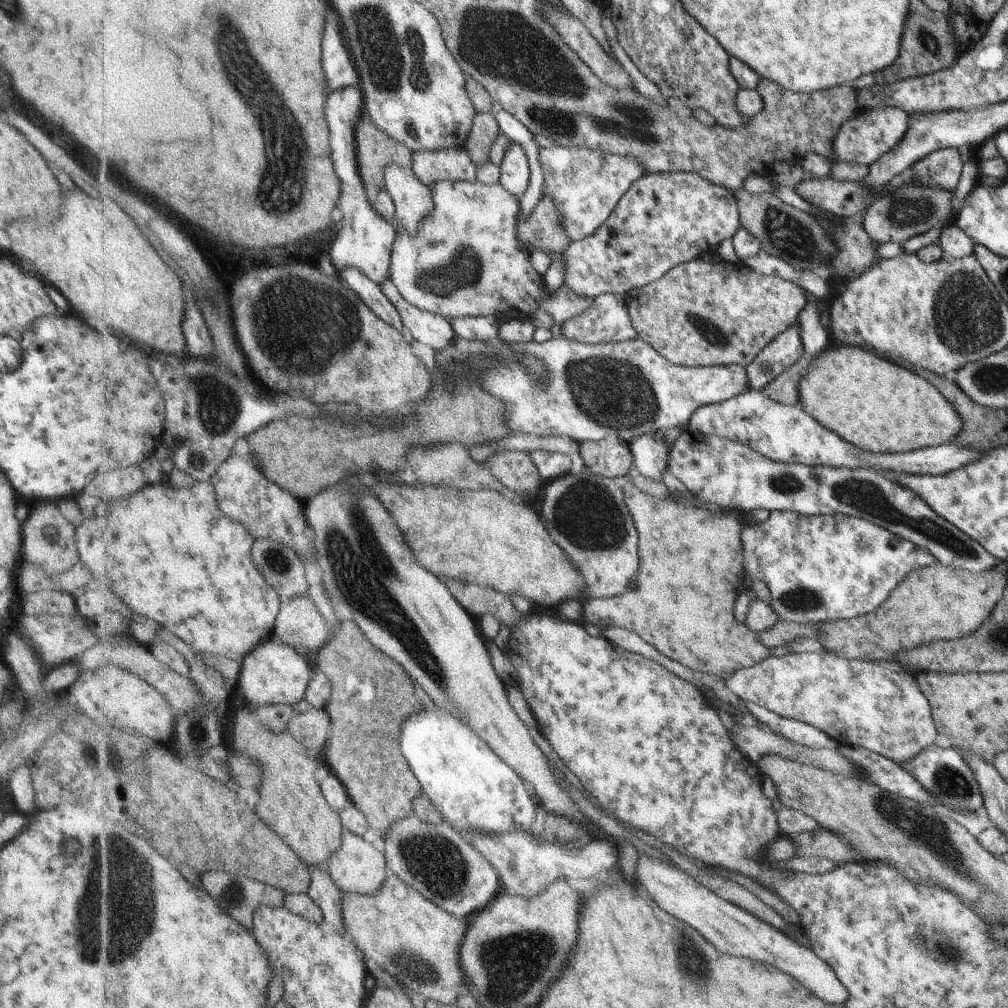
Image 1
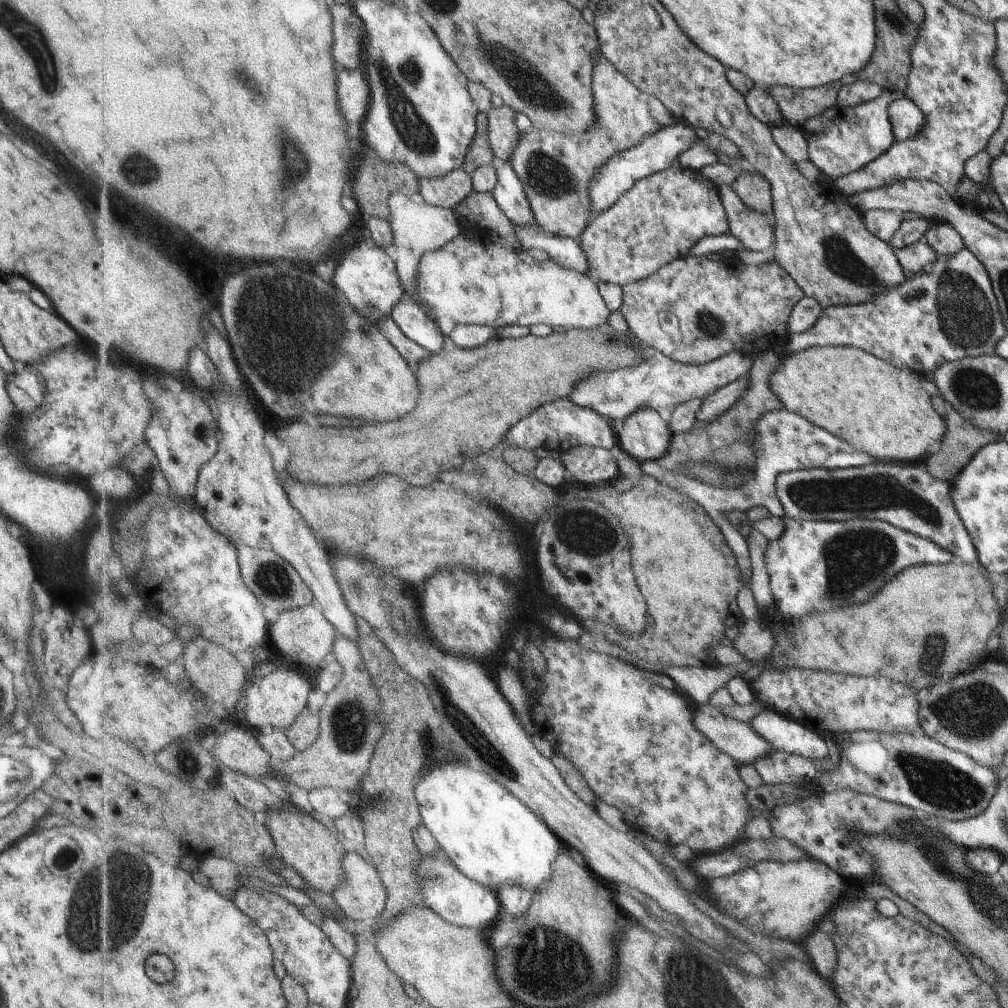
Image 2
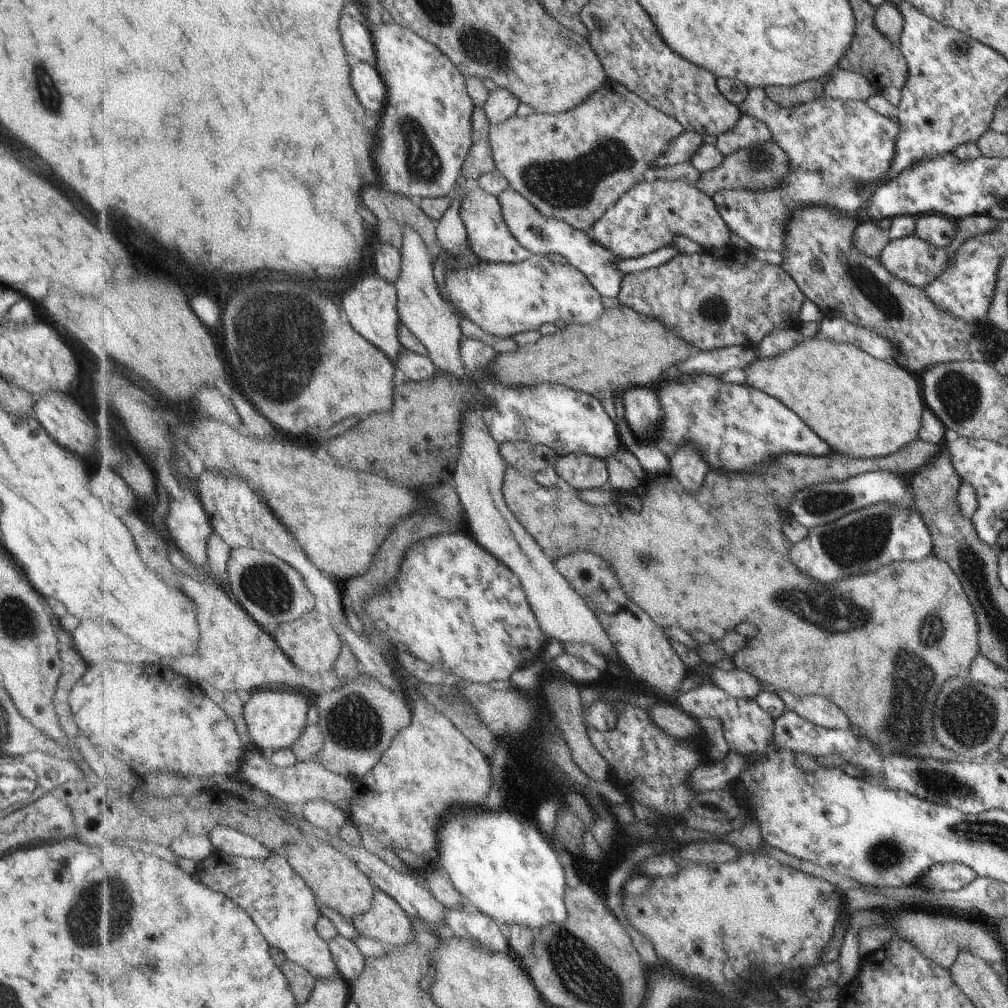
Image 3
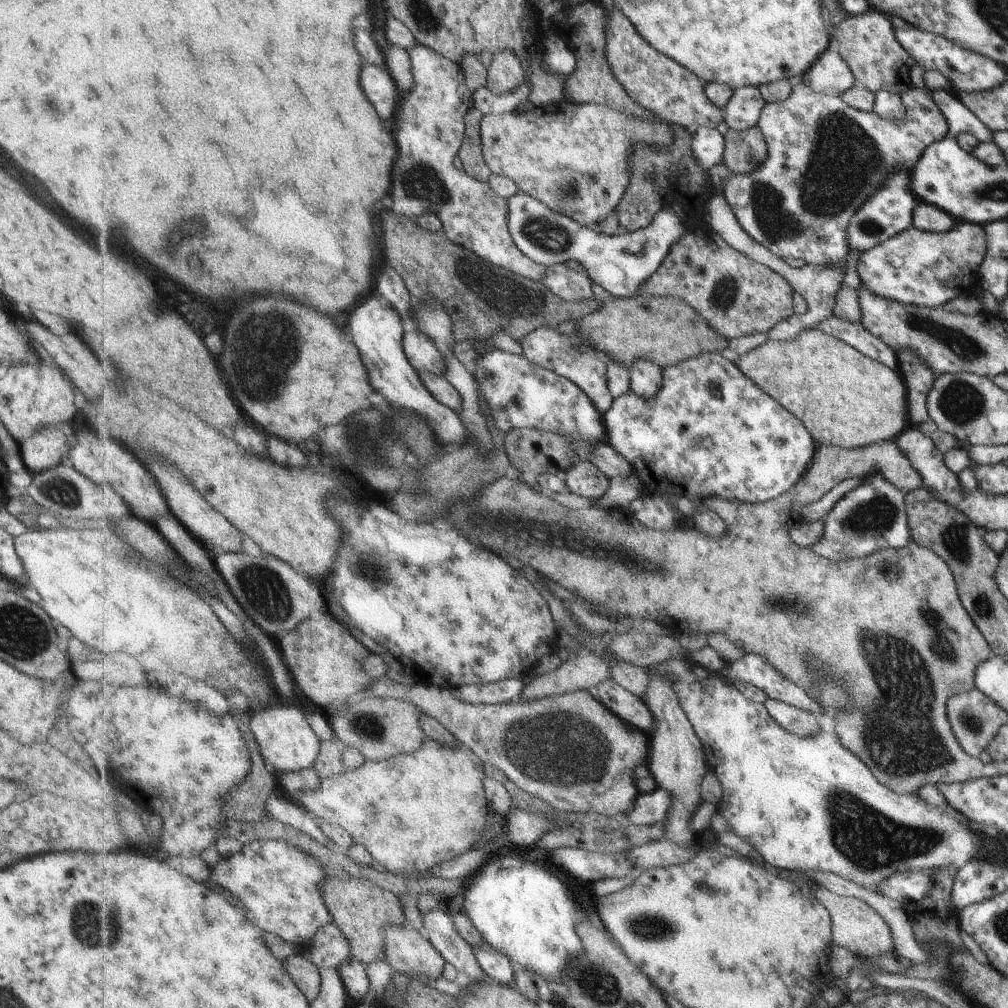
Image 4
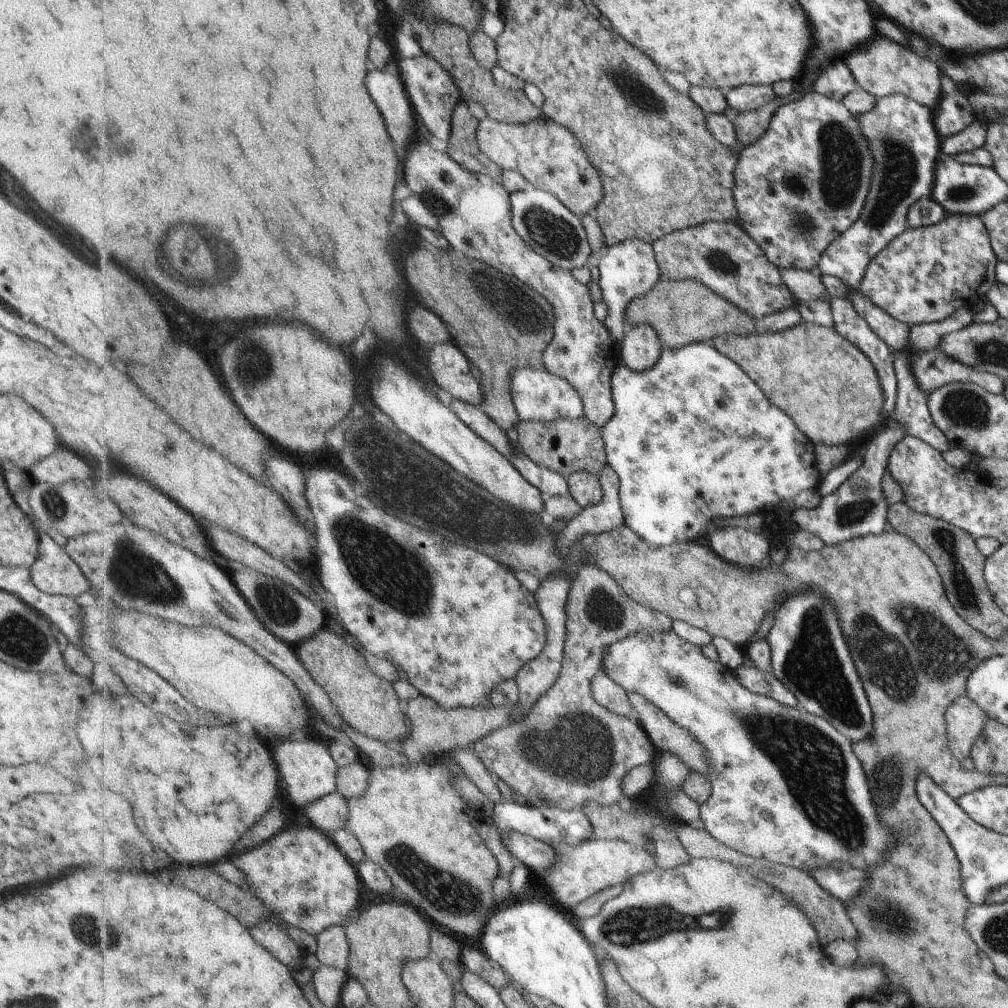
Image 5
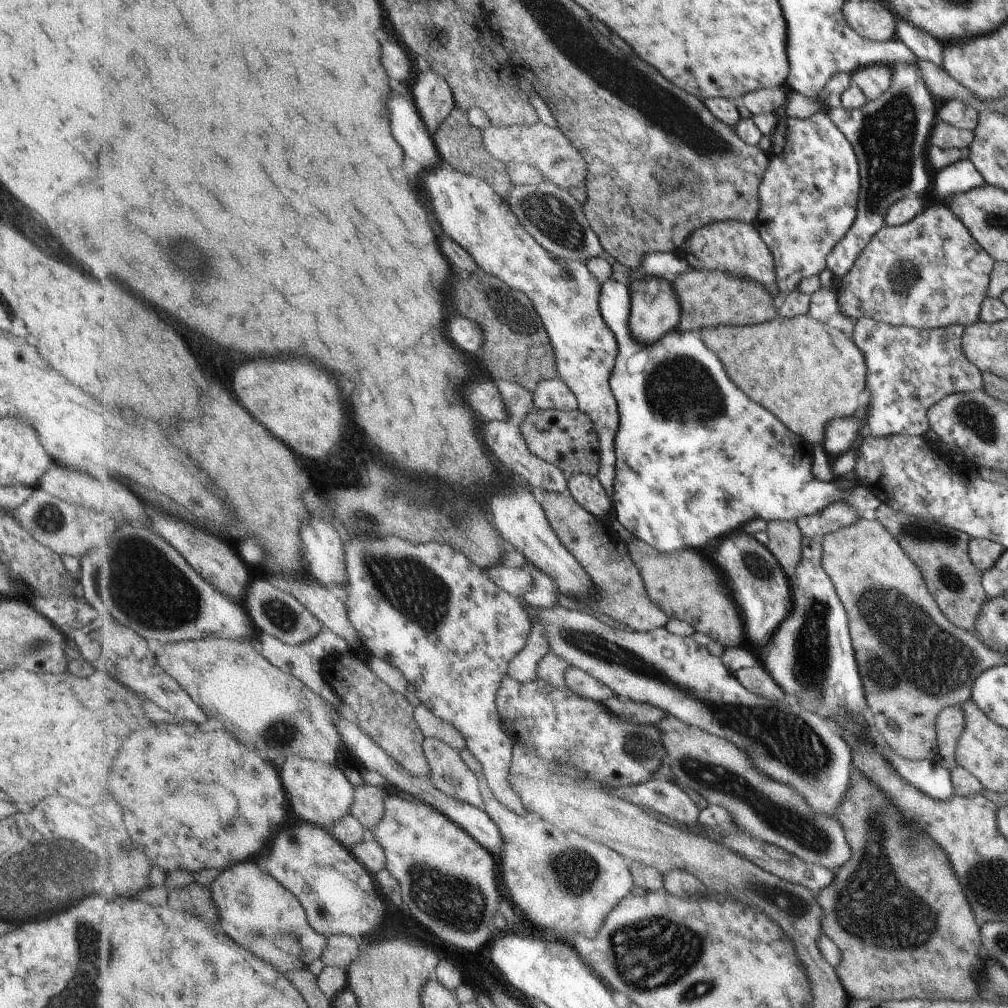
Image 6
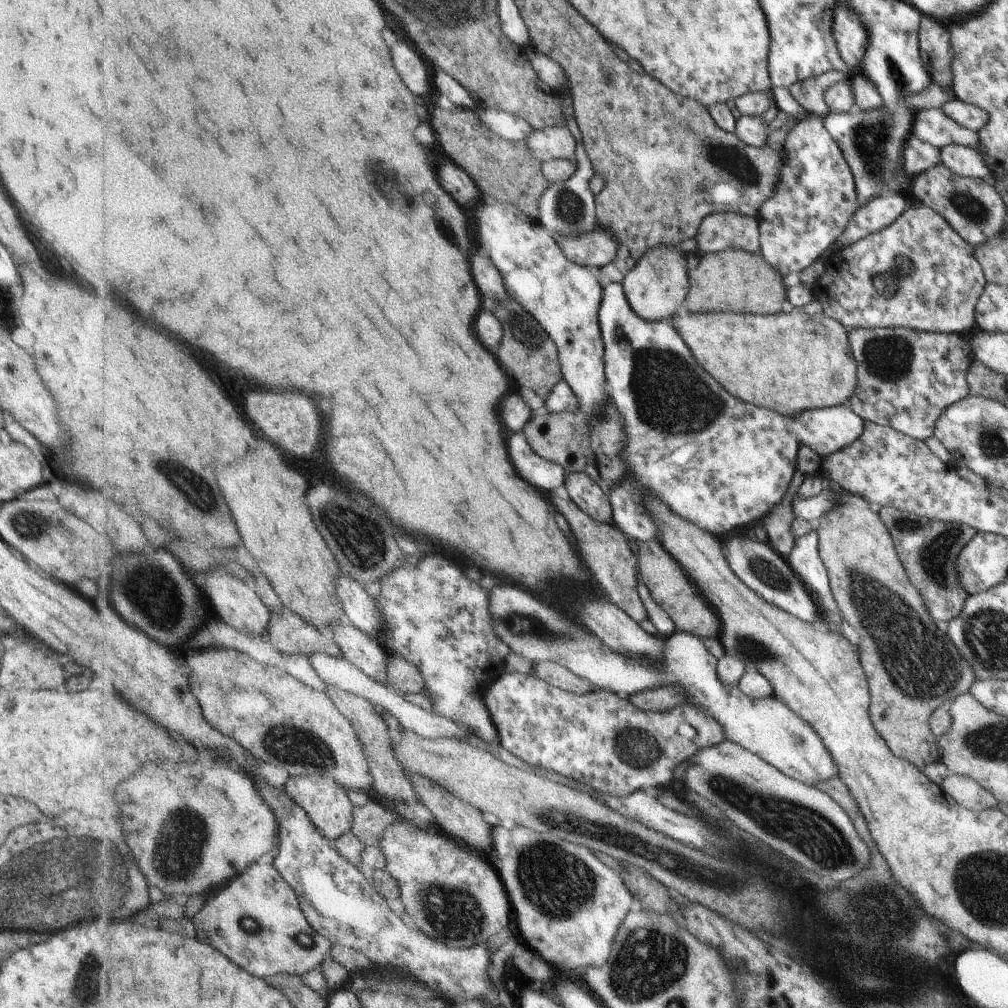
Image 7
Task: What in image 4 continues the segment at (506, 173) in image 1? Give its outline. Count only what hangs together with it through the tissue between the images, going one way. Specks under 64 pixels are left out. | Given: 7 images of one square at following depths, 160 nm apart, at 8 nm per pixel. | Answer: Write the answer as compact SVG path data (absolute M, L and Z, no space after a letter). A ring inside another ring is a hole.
M518 192L508 202L511 234L526 255L548 267L577 260L590 278L615 299L639 295L640 289L666 260L671 247L691 229L688 224L683 225L685 216L679 206L675 210L662 210L645 230L606 236L565 213L553 210L530 194Z

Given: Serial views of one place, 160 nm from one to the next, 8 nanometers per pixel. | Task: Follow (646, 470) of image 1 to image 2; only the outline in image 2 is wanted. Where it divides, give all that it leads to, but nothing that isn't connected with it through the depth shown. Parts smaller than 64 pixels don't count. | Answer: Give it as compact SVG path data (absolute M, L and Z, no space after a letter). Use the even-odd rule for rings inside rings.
M641 408L617 428L619 445L643 466L649 468L669 451L675 436L669 430L667 414Z

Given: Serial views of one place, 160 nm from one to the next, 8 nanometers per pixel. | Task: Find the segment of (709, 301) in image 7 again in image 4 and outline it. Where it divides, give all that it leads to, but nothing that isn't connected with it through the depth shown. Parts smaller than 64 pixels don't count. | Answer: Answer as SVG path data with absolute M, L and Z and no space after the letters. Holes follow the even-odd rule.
M643 293L629 298L614 298L603 304L595 313L581 319L581 322L577 334L581 334L588 341L591 341L602 353L607 353L609 360L621 361L629 369L639 359L649 358L665 370L667 367L675 366L688 358L701 356L707 351L725 350L729 346L727 337L718 333L696 308L679 297L660 297Z

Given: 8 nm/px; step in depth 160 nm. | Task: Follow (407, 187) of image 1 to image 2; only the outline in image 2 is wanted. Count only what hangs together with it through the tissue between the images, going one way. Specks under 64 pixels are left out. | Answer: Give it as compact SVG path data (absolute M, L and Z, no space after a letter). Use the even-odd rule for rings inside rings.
M397 191L390 198L390 226L393 232L393 245L388 250L388 254L395 260L399 278L408 299L413 296L413 290L417 290L417 272L421 256L433 250L443 251L448 241L460 236L461 230L455 218L455 212L451 208L429 205L429 202L421 194L407 196L403 192Z

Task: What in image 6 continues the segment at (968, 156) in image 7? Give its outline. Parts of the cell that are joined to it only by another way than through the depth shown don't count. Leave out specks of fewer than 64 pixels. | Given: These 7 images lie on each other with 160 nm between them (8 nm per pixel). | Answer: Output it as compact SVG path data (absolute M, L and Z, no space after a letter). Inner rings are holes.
M959 159L933 172L931 194L945 202L951 195L962 193L984 184L981 172L970 159Z

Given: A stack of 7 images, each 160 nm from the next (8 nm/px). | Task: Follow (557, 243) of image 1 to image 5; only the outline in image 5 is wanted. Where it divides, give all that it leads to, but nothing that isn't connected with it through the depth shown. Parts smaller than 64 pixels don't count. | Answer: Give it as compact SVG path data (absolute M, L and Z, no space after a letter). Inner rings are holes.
M488 116L480 121L478 141L483 147L483 152L493 163L499 165L504 171L519 171L519 174L523 174L527 178L532 188L555 194L579 218L582 218L589 210L595 210L603 198L603 184L599 178L599 170L593 162L589 161L589 156L585 155L587 152L581 144L581 138L578 138L573 130L569 130L567 126L563 126L555 120L542 117L529 124L512 124L502 123Z

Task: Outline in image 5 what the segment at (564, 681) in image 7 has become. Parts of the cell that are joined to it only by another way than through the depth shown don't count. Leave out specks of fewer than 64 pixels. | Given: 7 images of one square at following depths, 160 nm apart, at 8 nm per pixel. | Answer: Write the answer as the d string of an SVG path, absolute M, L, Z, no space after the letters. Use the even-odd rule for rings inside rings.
M602 670L593 678L593 695L597 702L614 714L628 716L631 719L633 704L631 704L629 693Z

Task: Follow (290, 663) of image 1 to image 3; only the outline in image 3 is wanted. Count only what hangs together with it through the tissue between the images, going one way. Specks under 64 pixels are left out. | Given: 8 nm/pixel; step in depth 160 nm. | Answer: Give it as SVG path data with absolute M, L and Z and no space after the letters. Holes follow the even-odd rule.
M295 688L285 690L264 690L254 691L249 701L244 705L244 719L248 726L248 738L252 741L253 747L258 748L262 753L271 754L283 748L293 750L293 744L301 738L308 726L309 702L303 694L295 692Z

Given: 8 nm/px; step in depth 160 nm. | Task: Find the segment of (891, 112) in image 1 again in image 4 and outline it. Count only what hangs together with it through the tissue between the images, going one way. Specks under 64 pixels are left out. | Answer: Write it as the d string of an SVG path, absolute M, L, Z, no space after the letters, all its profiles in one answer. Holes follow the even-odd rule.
M802 83L792 86L789 96L785 98L784 101L764 103L760 121L766 144L764 161L750 173L732 175L723 185L723 194L732 206L733 212L737 220L741 223L741 226L755 238L755 240L762 242L764 247L767 247L780 259L787 258L787 262L789 262L789 260L799 260L799 258L801 258L802 261L805 261L807 264L811 263L813 266L839 268L844 262L846 253L848 252L847 241L845 240L844 234L851 216L853 216L853 214L859 210L859 207L872 196L875 189L882 183L885 175L890 175L893 171L900 171L901 169L909 170L927 147L941 141L948 132L948 122L946 118L943 116L939 106L934 102L934 99L924 90L910 86L909 90L906 90L899 96L906 110L904 118L901 121L884 119L873 111L866 113L855 110L847 106L840 97L815 92Z

